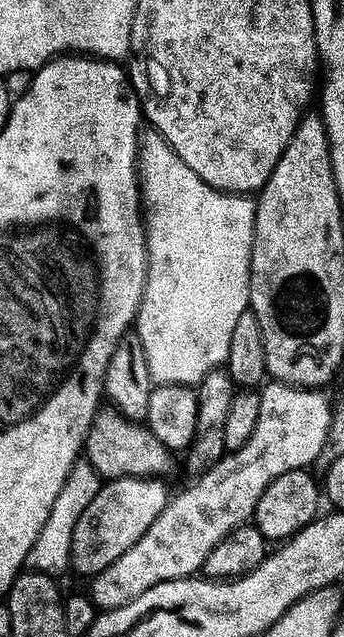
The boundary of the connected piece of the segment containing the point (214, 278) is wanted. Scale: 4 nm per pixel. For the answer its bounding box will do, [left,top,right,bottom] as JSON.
[136,132,254,387]

